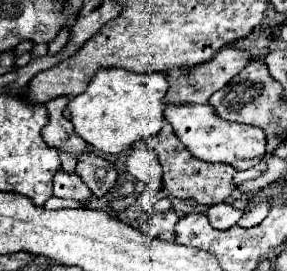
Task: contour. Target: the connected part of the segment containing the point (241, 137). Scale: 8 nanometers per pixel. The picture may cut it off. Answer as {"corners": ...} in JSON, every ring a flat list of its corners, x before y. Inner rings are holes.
{"corners":[[198,104,168,106,166,120,170,122,174,134,182,140,182,144,198,160,210,164,230,164,236,170,248,170,256,166,266,154,266,136,260,128,222,122,222,118,216,116,212,106,198,106]]}

